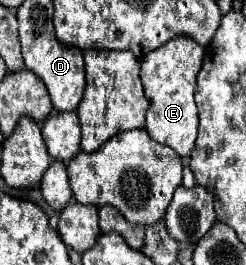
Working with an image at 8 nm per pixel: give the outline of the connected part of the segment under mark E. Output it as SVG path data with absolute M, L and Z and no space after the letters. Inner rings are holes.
M190 36L170 38L160 50L150 52L142 58L142 84L144 92L150 100L150 108L146 114L146 130L160 144L170 146L180 156L190 156L194 148L194 140L198 134L198 112L194 104L196 76L202 68L204 48L192 40Z

